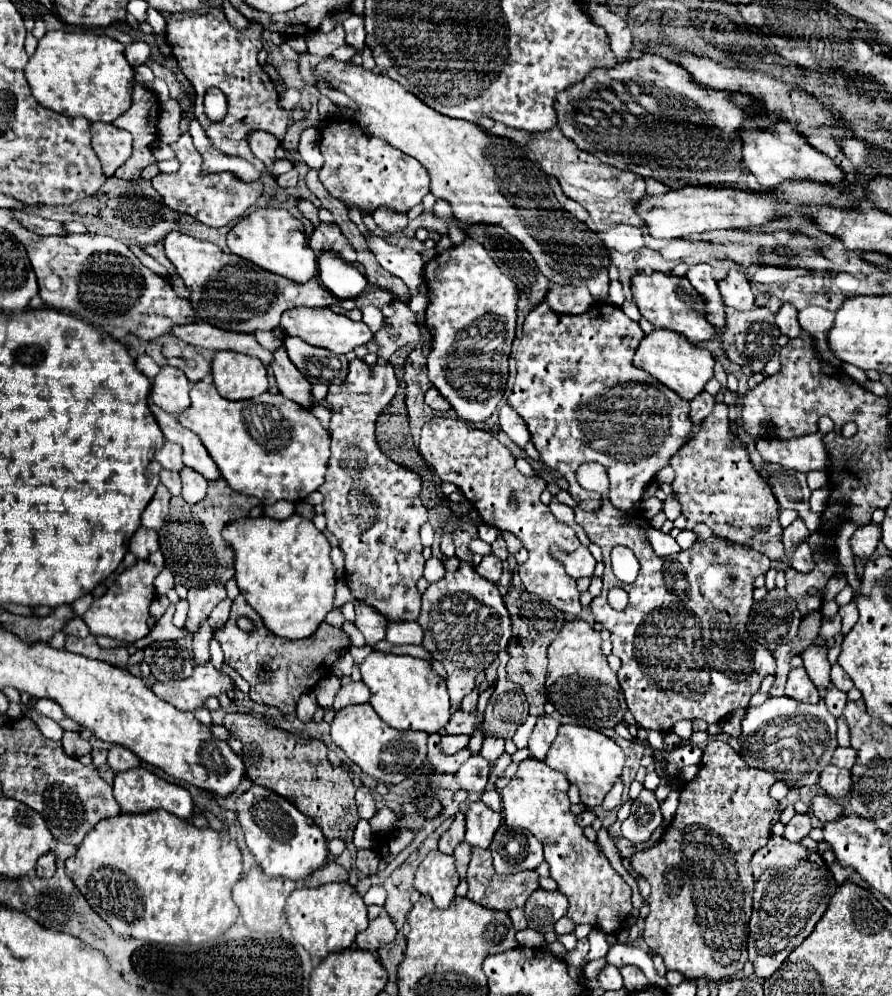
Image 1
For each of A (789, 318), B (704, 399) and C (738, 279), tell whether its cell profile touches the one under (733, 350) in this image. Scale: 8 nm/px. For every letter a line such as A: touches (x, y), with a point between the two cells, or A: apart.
A: touches (776, 325)
B: apart
C: touches (740, 310)

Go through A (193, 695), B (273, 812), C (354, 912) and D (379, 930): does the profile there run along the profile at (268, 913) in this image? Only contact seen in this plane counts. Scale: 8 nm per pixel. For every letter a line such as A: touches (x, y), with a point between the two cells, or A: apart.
A: apart
B: touches (275, 876)
C: touches (286, 901)
D: apart

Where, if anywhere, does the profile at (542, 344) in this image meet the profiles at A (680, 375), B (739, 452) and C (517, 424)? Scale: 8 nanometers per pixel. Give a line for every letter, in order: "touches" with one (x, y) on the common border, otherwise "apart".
A: touches (653, 375)
B: touches (677, 451)
C: touches (522, 418)

